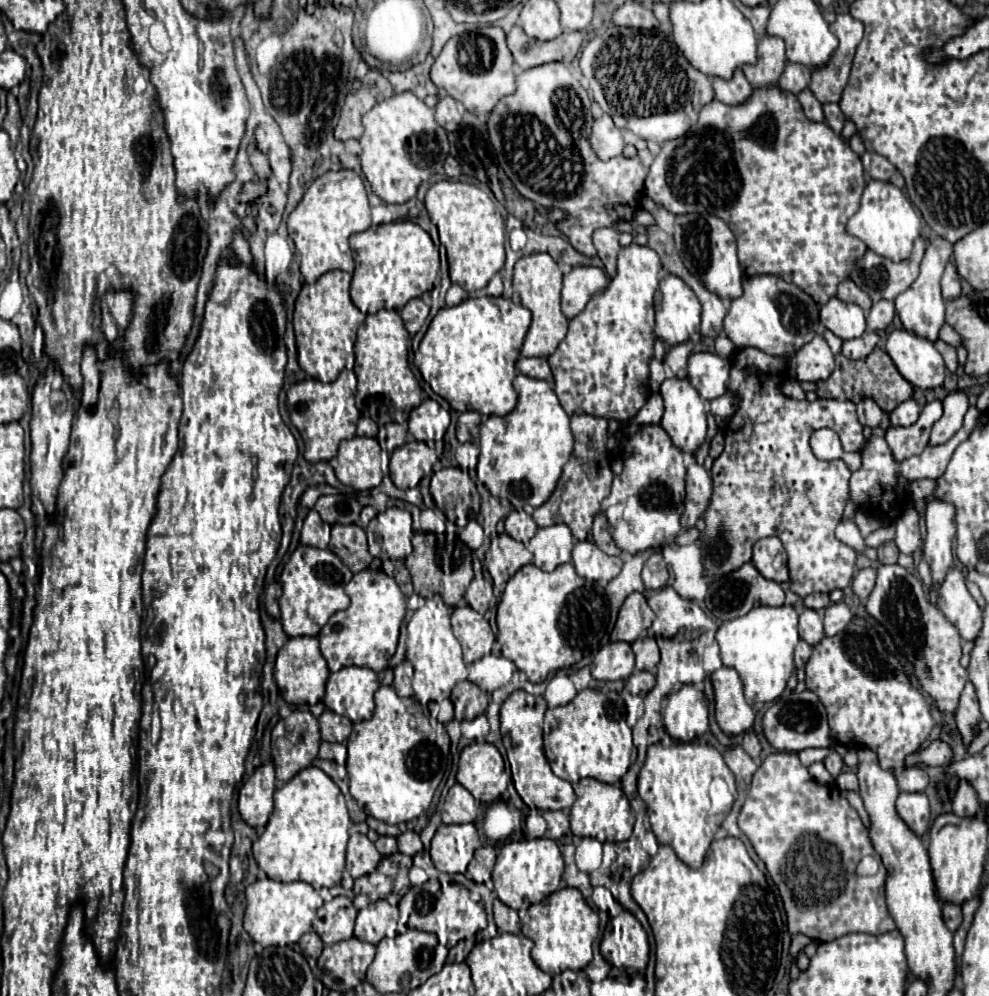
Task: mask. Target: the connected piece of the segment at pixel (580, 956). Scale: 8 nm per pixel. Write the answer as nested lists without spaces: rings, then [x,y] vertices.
[[[564,888],[528,908],[522,918],[522,934],[534,942],[532,958],[540,970],[552,976],[564,970],[582,970],[592,960],[592,942],[598,936],[598,914],[586,904],[580,890]]]

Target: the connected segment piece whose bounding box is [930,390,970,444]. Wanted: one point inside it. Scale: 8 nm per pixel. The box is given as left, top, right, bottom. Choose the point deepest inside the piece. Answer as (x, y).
(955, 403)

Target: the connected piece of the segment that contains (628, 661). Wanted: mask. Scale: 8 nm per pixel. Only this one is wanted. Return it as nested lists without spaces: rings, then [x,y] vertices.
[[[610,642],[602,646],[590,668],[596,680],[626,680],[634,670],[634,652],[628,642]]]

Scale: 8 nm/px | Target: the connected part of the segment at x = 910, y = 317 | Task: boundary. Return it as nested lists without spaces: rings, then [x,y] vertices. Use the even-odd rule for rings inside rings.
[[[932,238],[926,254],[924,254],[924,260],[920,264],[920,274],[918,278],[912,282],[912,286],[908,290],[904,290],[900,296],[896,296],[894,304],[896,304],[896,314],[900,316],[900,322],[902,326],[920,336],[920,338],[926,338],[930,342],[936,342],[938,340],[938,334],[940,334],[940,328],[944,326],[944,300],[942,300],[942,294],[940,294],[940,278],[942,278],[942,272],[944,272],[944,264],[950,260],[952,256],[952,244],[946,242],[944,238]]]

